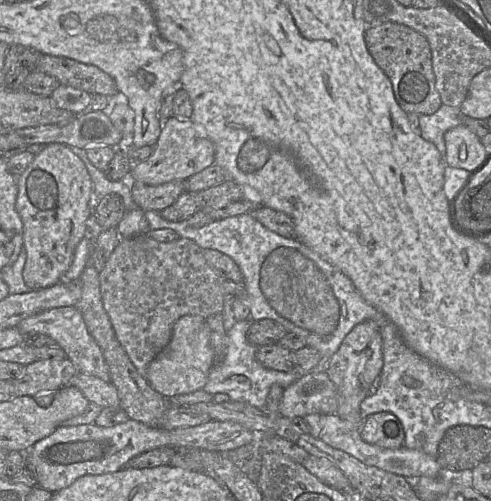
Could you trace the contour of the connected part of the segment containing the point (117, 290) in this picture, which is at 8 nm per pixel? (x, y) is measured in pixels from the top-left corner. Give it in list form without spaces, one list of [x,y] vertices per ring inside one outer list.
[[[148,235],[121,239],[100,273],[100,291],[103,306],[109,315],[116,337],[140,375],[145,377],[151,361],[169,343],[175,322],[185,315],[198,315],[205,319],[210,330],[210,345],[214,365],[220,364],[227,350],[227,331],[223,324],[224,296],[216,271],[207,263],[203,249],[188,238],[170,243],[158,242]]]

